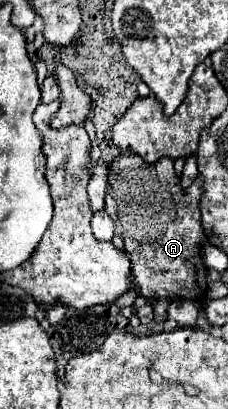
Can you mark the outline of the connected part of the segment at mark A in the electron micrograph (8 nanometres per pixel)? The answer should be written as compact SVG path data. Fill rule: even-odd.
M122 153L108 165L108 187L106 187L106 207L104 211L112 217L116 233L124 241L124 249L130 253L134 281L144 297L160 297L154 305L154 321L166 321L166 309L172 297L202 301L206 297L206 265L202 261L200 245L204 241L200 223L200 203L202 179L198 177L192 187L184 193L180 189L180 179L174 173L174 163L170 157L162 157L158 163L146 163L136 153Z

